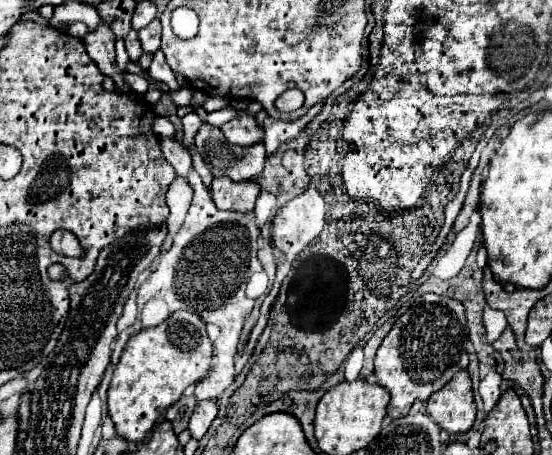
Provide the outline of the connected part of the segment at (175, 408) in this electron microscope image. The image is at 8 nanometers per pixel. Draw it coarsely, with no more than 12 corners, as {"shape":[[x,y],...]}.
{"shape":[[194,386],[178,404],[168,408],[166,418],[176,434],[186,430],[196,406]]}

